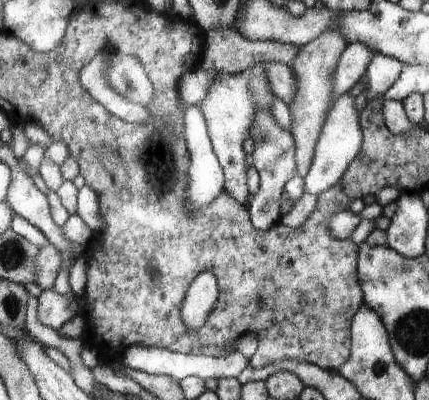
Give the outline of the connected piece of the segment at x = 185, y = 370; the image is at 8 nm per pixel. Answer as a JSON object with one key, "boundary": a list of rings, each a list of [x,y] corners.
{"boundary":[[[139,345],[129,347],[124,353],[122,361],[127,367],[132,369],[153,374],[154,376],[170,376],[176,382],[183,382],[185,377],[188,376],[196,376],[203,380],[237,378],[249,364],[249,361],[238,351],[232,351],[232,353],[223,358],[215,358],[202,354],[181,354],[164,348],[147,348]]]}

